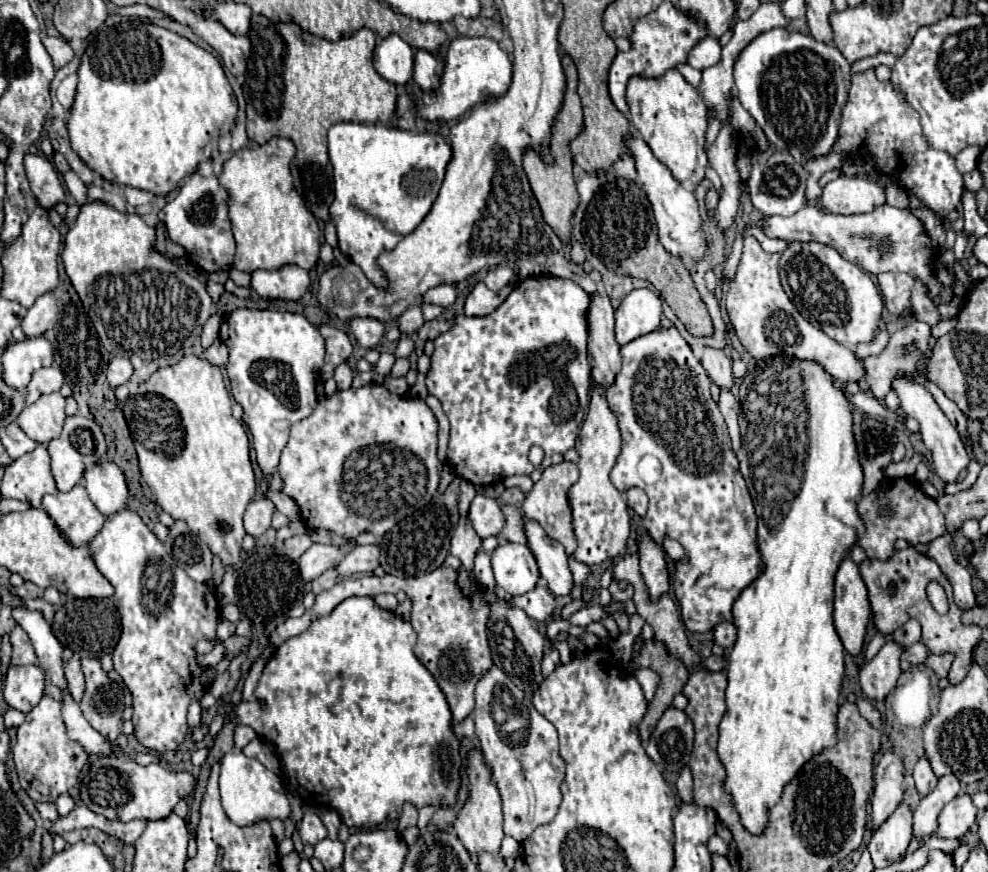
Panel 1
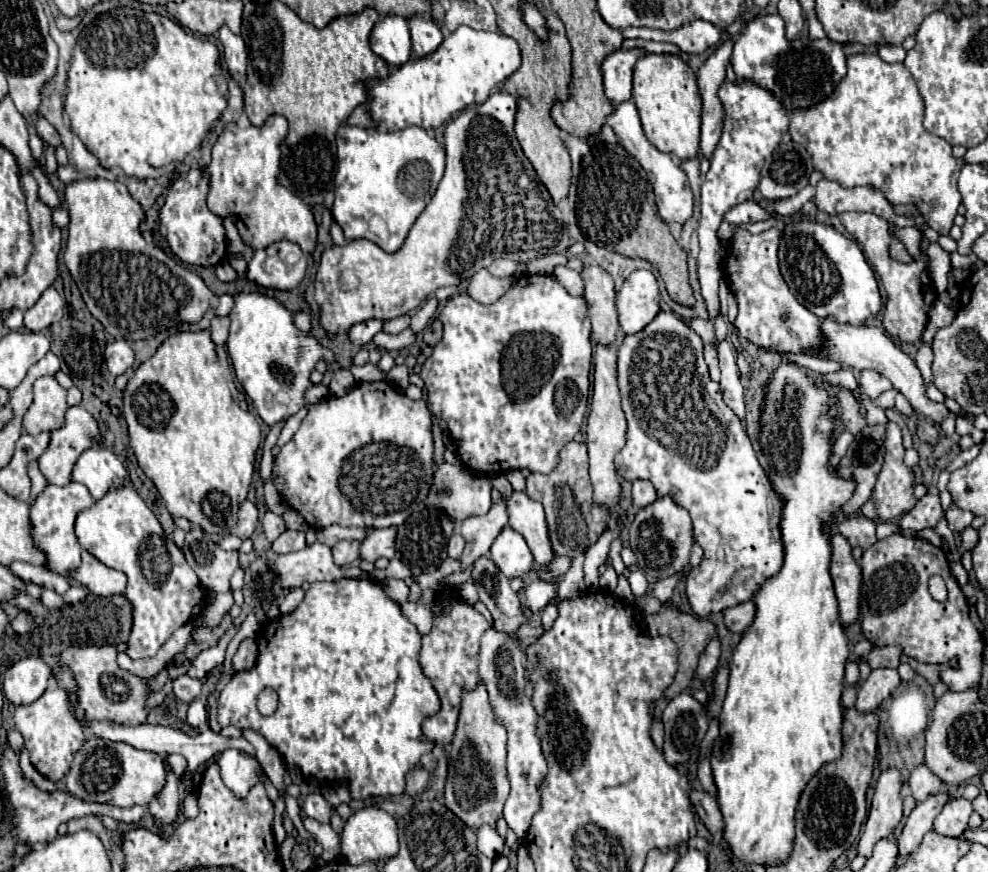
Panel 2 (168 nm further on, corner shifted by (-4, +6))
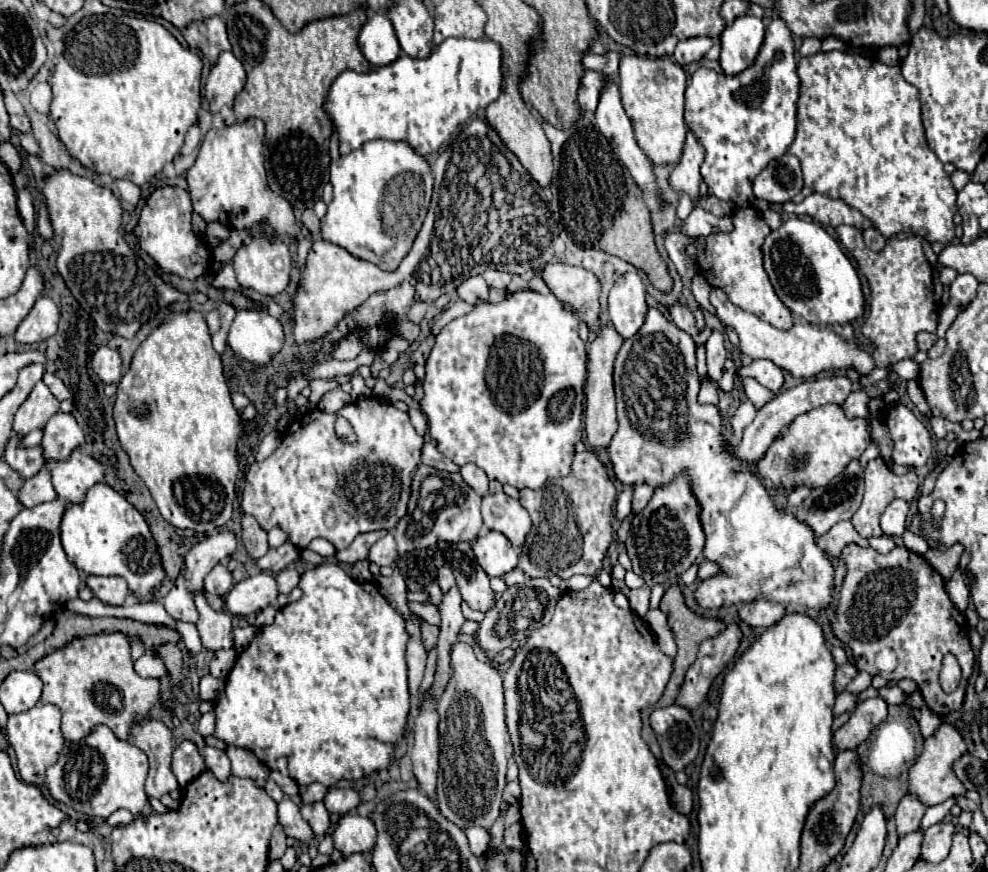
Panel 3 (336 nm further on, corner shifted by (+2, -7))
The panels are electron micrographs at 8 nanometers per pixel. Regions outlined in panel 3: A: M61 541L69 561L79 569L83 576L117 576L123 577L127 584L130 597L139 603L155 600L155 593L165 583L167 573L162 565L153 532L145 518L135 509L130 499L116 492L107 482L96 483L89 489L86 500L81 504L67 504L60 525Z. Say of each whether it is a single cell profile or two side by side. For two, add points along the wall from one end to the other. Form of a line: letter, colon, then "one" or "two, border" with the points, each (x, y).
A: one

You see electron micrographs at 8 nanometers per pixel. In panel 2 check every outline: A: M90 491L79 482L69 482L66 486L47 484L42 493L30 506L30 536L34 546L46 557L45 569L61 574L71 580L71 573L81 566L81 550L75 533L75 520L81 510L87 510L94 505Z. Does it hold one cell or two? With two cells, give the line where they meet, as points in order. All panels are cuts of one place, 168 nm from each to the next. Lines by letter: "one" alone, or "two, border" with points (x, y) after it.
A: one

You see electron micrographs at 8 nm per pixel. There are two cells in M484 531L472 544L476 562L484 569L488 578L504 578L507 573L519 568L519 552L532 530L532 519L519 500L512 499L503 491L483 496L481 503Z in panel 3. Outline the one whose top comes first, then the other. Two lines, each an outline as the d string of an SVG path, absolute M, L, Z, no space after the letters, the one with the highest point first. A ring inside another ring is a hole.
M503 491L487 494L481 503L481 515L484 529L500 532L516 550L523 550L532 530L532 519L519 500Z
M484 529L473 542L472 550L476 556L476 562L484 569L488 578L504 578L507 573L519 568L520 551L516 550L512 543L509 543L508 539L498 531Z

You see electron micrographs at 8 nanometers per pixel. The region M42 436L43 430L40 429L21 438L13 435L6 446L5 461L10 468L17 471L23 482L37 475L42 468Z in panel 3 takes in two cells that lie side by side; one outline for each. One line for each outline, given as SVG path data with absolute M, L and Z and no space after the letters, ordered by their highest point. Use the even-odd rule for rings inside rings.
M35 429L28 435L21 437L21 446L23 448L34 448L41 446L43 430Z
M13 435L6 446L5 461L10 468L17 471L17 475L20 475L20 478L25 482L37 475L42 468L42 448L41 446L23 448L21 446L21 438Z

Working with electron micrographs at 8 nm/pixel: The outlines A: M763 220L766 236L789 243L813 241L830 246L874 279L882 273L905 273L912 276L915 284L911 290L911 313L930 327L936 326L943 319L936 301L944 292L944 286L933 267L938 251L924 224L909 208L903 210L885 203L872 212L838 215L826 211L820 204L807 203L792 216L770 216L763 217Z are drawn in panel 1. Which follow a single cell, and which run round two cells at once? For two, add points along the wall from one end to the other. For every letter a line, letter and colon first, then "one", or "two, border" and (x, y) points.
A: two, border (915, 281), (919, 281), (925, 287), (926, 292), (936, 300)

